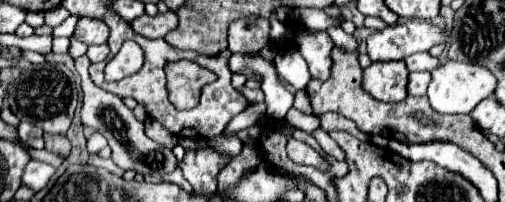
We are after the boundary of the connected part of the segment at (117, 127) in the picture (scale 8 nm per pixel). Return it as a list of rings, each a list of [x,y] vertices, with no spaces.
[[[87,56],[77,58],[75,68],[81,76],[81,88],[83,88],[81,120],[85,126],[101,132],[109,140],[109,146],[113,150],[111,158],[115,160],[115,164],[119,164],[123,170],[137,170],[139,174],[157,174],[157,176],[171,174],[173,170],[179,168],[179,160],[175,158],[173,150],[165,150],[155,140],[149,140],[149,136],[145,136],[143,122],[139,122],[133,116],[133,110],[129,110],[119,96],[105,92],[103,88],[93,84],[93,80],[89,76],[89,58]]]

